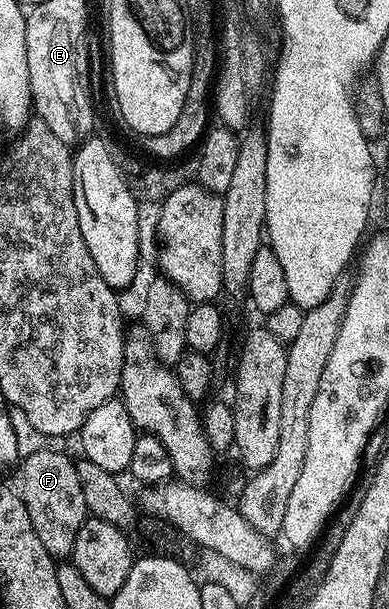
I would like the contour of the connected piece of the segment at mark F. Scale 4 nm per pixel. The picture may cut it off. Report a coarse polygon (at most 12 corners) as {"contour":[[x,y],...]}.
{"contour":[[23,456],[20,500],[53,560],[89,518],[73,456]]}

